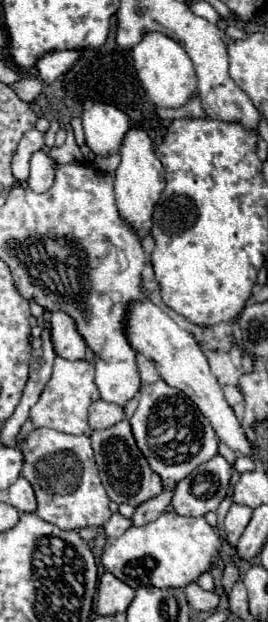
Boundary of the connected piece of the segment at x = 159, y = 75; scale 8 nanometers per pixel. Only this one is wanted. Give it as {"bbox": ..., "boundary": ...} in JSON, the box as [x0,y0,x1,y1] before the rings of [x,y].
{"bbox":[133,32,197,108],"boundary":[[[145,32],[141,36],[141,42],[133,46],[133,60],[137,76],[149,96],[149,100],[155,106],[161,108],[177,108],[183,106],[191,94],[197,92],[197,76],[191,58],[181,48],[179,42],[171,40],[169,36],[163,36],[161,32]]]}

